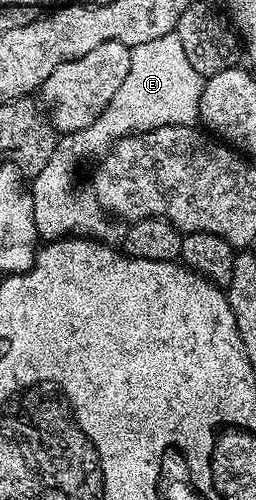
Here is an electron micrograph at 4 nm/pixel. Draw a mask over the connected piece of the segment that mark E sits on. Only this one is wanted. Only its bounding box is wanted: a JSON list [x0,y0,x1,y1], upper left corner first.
[32,33,204,247]

